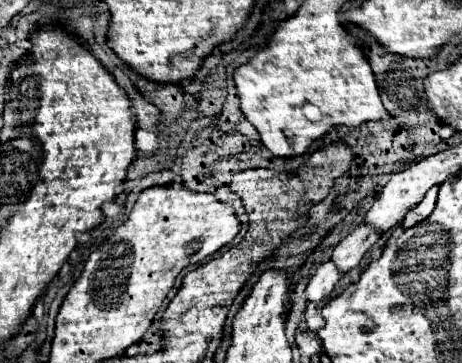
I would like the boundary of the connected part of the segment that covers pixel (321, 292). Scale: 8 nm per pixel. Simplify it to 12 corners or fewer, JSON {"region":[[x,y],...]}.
{"region":[[332,261],[322,263],[306,287],[308,301],[328,297],[342,273]]}

